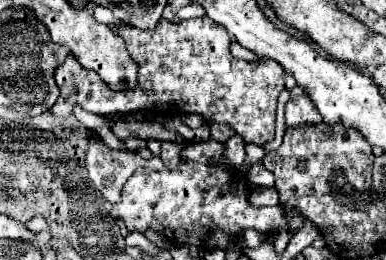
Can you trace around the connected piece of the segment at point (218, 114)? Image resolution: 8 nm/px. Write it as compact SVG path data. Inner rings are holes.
M199 16L199 18L191 18L191 20L181 20L181 22L171 22L171 20L161 18L155 30L139 30L139 28L131 28L131 24L111 26L111 30L113 30L115 34L119 34L119 36L125 40L127 50L129 50L129 56L131 56L131 58L135 60L135 64L139 66L137 86L131 88L131 90L127 90L127 92L115 92L113 88L107 88L107 84L103 84L95 72L83 68L83 66L81 66L81 64L69 54L67 60L65 60L63 64L59 64L59 68L55 70L55 82L57 82L57 86L61 88L61 96L59 96L59 100L55 102L55 106L51 108L51 112L53 112L55 116L67 116L67 114L73 110L75 104L83 106L85 110L91 110L91 112L103 114L103 116L107 116L107 114L117 114L117 112L121 112L121 114L129 114L129 112L145 112L145 110L147 110L147 112L153 112L153 114L163 112L163 116L167 116L169 112L171 112L171 114L191 114L191 112L193 112L193 114L201 114L207 122L223 122L223 124L233 126L235 132L237 132L245 142L251 142L251 144L259 144L259 146L263 146L265 142L273 140L273 134L275 134L275 110L277 110L277 98L279 98L281 90L285 88L285 82L283 82L283 68L281 68L275 60L271 60L271 58L261 58L261 60L255 60L255 62L245 62L245 60L239 60L239 58L231 56L231 36L229 36L229 32L227 32L221 24L215 24L209 16Z

